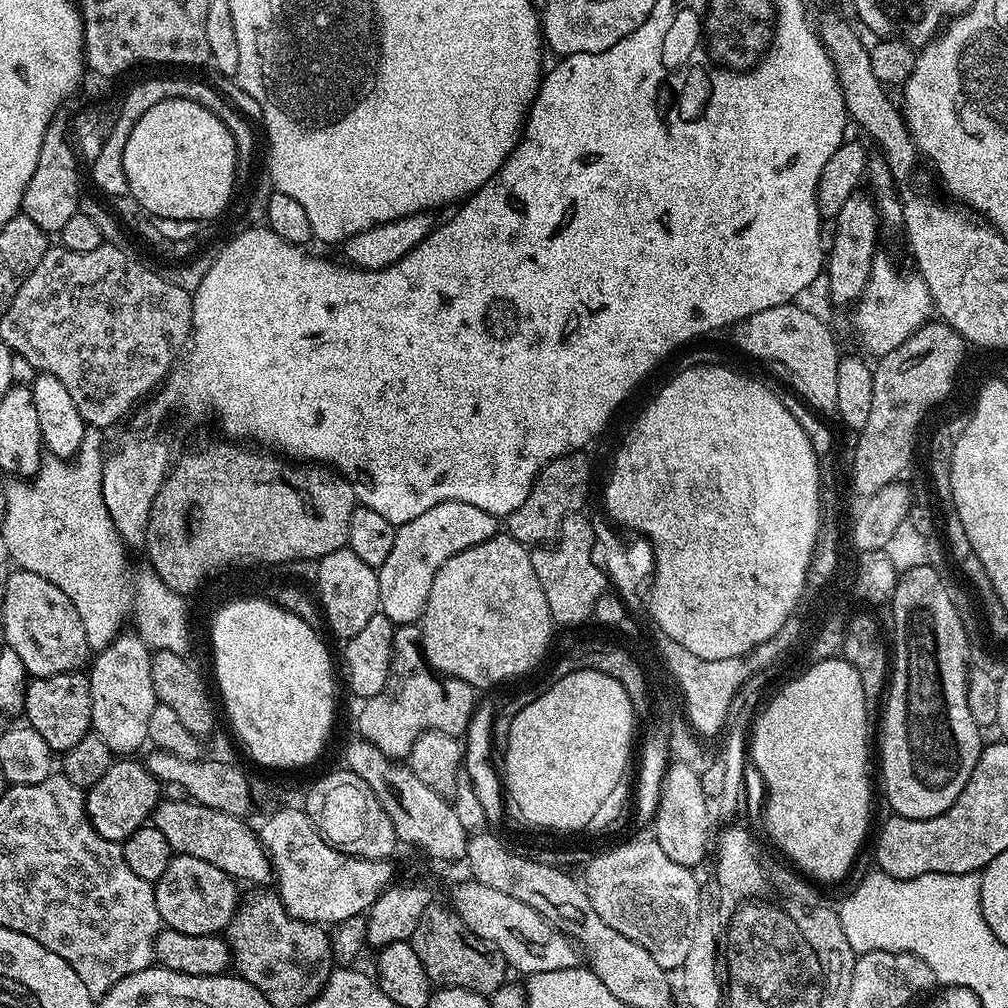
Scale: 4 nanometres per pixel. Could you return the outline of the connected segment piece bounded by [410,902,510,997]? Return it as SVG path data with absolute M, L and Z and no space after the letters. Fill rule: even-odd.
M439 902L429 904L422 918L418 918L410 943L414 954L418 954L422 961L422 970L426 970L429 980L442 988L474 990L491 997L505 984L507 976L504 975L510 972L502 953L493 950L487 940L475 936L455 910L448 906L443 908Z

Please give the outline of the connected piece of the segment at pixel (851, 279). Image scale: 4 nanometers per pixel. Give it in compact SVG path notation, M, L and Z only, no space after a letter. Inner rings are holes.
M857 190L849 201L842 206L833 224L836 233L832 236L832 244L828 248L826 258L826 280L828 290L834 303L851 305L860 299L872 275L872 258L878 248L879 211L875 201L863 191Z

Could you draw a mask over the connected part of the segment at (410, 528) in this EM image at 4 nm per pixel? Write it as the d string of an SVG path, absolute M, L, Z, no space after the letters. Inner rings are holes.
M442 502L438 506L430 506L426 514L418 514L418 518L399 525L394 547L376 573L380 611L397 626L423 620L430 586L434 586L434 574L438 574L454 554L462 554L462 550L470 550L470 546L478 546L494 538L501 528L497 517L486 510L478 510L478 506L470 506L470 502Z

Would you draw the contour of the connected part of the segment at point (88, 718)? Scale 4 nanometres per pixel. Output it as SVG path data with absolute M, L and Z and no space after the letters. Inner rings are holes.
M83 671L41 676L33 679L26 690L26 702L23 715L28 716L27 727L38 730L42 738L46 738L46 746L52 748L53 753L62 754L74 746L92 727L92 703L90 702L90 682Z

